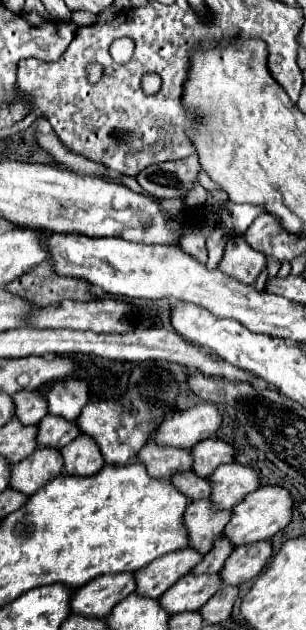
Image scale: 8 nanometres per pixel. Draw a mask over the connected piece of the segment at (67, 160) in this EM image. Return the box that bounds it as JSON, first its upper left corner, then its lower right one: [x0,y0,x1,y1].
[37,132,107,178]

